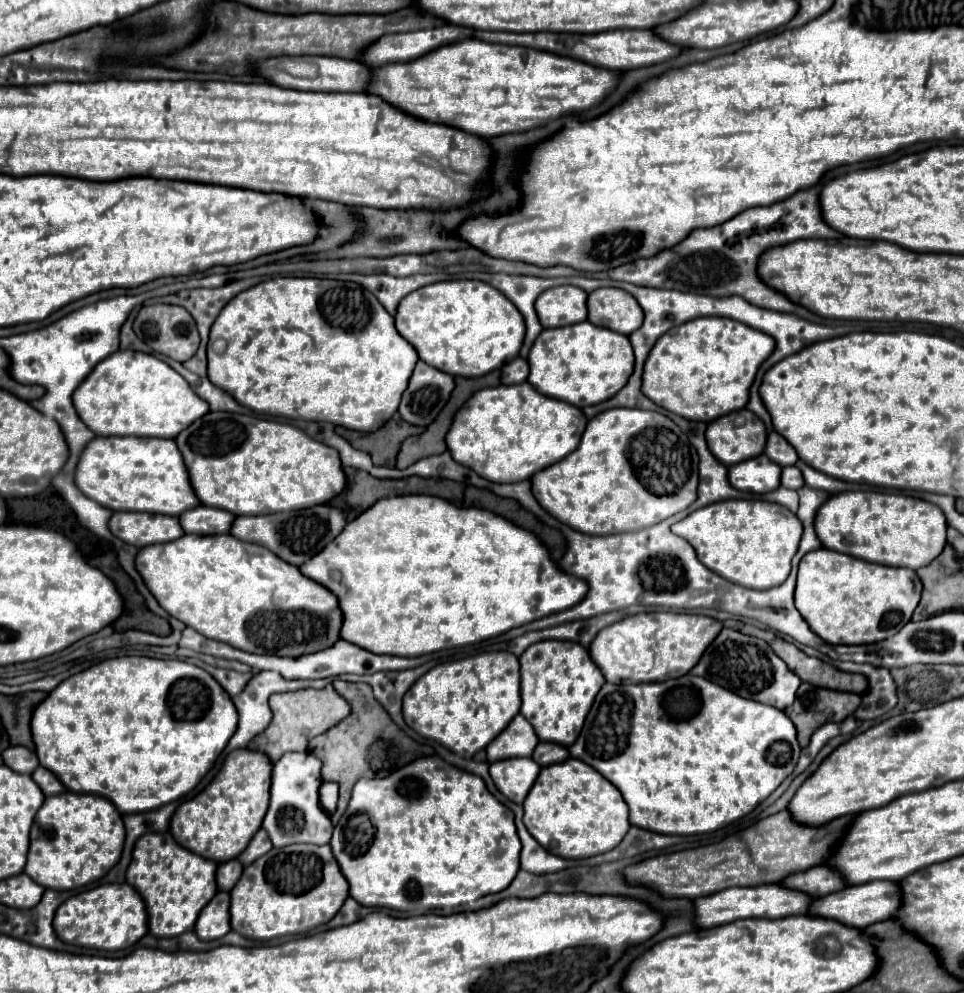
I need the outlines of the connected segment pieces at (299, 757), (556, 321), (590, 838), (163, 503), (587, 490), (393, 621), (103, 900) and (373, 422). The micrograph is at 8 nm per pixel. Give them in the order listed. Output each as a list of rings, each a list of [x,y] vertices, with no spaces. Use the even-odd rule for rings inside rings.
[[[288,752],[276,764],[272,772],[272,798],[270,808],[264,816],[262,828],[268,832],[276,848],[306,842],[306,844],[328,844],[332,836],[332,822],[324,808],[320,808],[318,788],[322,784],[320,776],[322,762],[310,752]]]
[[[576,286],[550,288],[536,300],[536,312],[544,328],[560,328],[568,324],[584,322],[586,312],[586,292]]]
[[[568,758],[560,764],[544,766],[524,800],[524,824],[528,832],[552,854],[560,854],[562,858],[588,858],[602,852],[608,852],[620,844],[620,838],[628,832],[628,806],[622,794],[608,782],[602,774],[592,770],[586,762],[578,758]]]
[[[98,436],[88,442],[80,454],[74,472],[74,484],[84,496],[96,500],[108,510],[130,510],[130,512],[152,512],[166,516],[180,516],[188,508],[196,508],[198,498],[188,482],[188,470],[174,440],[164,438],[140,438],[140,436]]]
[[[612,408],[600,412],[588,422],[580,446],[568,454],[568,458],[536,472],[530,482],[534,498],[550,516],[582,534],[606,536],[648,528],[686,510],[696,500],[696,466],[698,454],[694,446],[690,446],[686,434],[680,432],[668,416],[638,408]]]
[[[424,494],[390,496],[390,498],[378,500],[366,512],[362,512],[356,520],[348,522],[346,528],[342,530],[340,538],[334,538],[320,554],[316,554],[316,558],[304,562],[304,566],[300,566],[298,570],[306,578],[328,588],[338,598],[340,610],[344,614],[344,622],[340,628],[342,640],[362,646],[364,650],[368,650],[372,654],[390,654],[390,656],[424,656],[424,654],[440,652],[446,648],[458,648],[458,646],[482,642],[486,638],[504,634],[506,630],[510,630],[514,626],[522,626],[526,622],[544,618],[548,614],[556,614],[560,610],[568,610],[568,608],[576,606],[576,602],[580,602],[580,598],[584,598],[584,594],[588,592],[586,582],[580,582],[578,578],[572,578],[570,574],[556,570],[556,564],[548,558],[548,554],[544,554],[544,546],[540,546],[540,542],[536,542],[526,530],[520,530],[518,526],[510,524],[508,520],[504,520],[496,514],[488,514],[488,510],[456,508],[454,504],[450,504],[444,498],[424,496]]]
[[[100,884],[98,888],[68,898],[54,918],[54,930],[60,940],[96,950],[124,950],[148,934],[148,914],[142,896],[130,884]]]
[[[272,278],[266,282],[260,282],[244,292],[240,292],[216,318],[210,330],[210,342],[208,342],[208,378],[214,386],[220,390],[226,390],[236,402],[242,406],[268,416],[282,416],[282,418],[294,418],[294,420],[312,420],[312,422],[330,422],[336,426],[344,426],[356,432],[374,432],[382,424],[388,422],[388,418],[396,412],[396,406],[400,404],[400,394],[408,386],[408,378],[412,376],[414,364],[418,362],[416,352],[400,334],[396,334],[394,318],[380,306],[378,298],[370,294],[366,288],[354,282],[340,282],[340,280],[320,280],[320,278]],[[216,340],[222,340],[226,346],[224,350],[214,350]]]

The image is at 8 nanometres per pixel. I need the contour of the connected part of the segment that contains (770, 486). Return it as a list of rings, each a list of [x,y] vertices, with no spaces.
[[[764,454],[738,462],[728,468],[728,480],[736,490],[752,494],[768,494],[780,486],[780,466],[768,462]]]

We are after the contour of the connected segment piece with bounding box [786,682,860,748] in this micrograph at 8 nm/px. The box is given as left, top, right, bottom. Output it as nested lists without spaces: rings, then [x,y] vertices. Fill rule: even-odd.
[[[804,682],[798,688],[796,702],[786,710],[798,730],[798,744],[804,748],[810,736],[826,722],[842,722],[860,706],[860,696],[852,692],[836,692],[816,688]]]

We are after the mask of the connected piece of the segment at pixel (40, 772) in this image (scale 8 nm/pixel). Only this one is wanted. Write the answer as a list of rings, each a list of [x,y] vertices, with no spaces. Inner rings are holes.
[[[38,766],[34,772],[32,772],[32,780],[40,786],[40,790],[46,794],[46,796],[54,796],[54,794],[62,794],[66,788],[62,786],[62,782],[50,774],[50,770],[44,770],[42,766]]]

